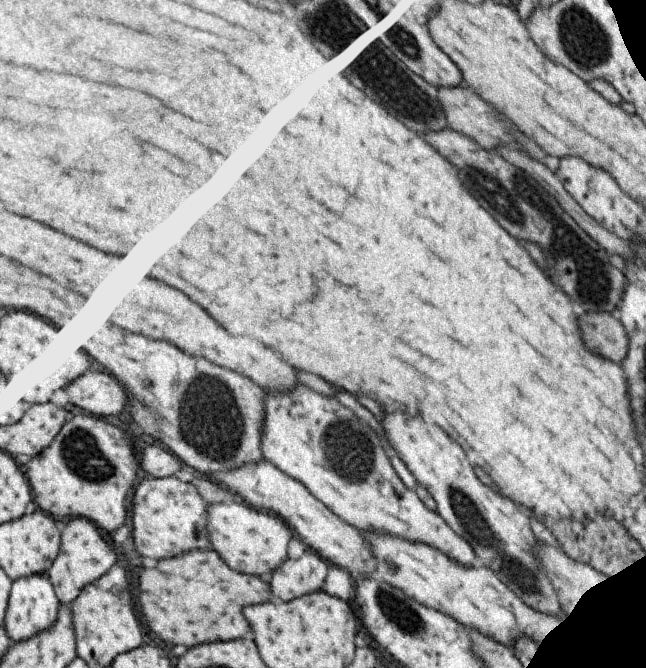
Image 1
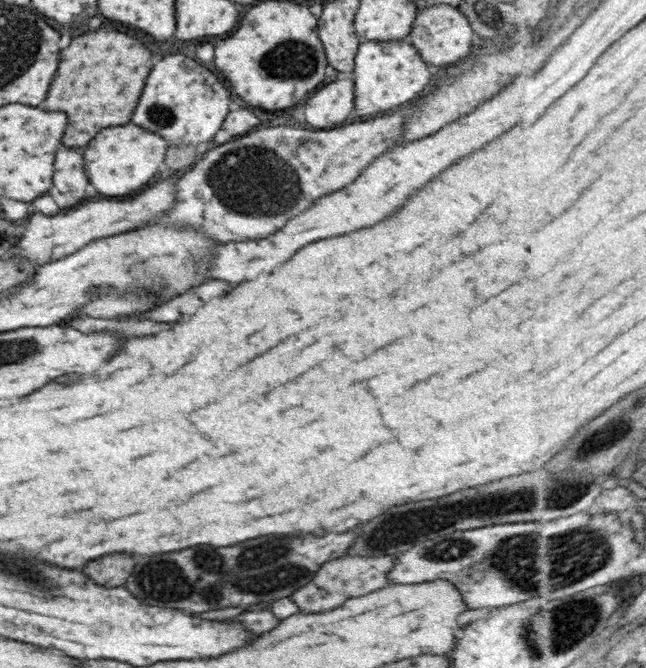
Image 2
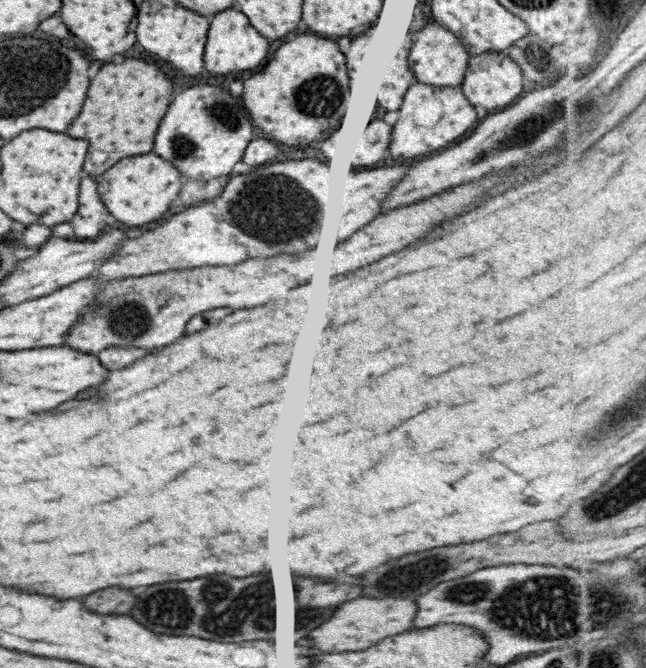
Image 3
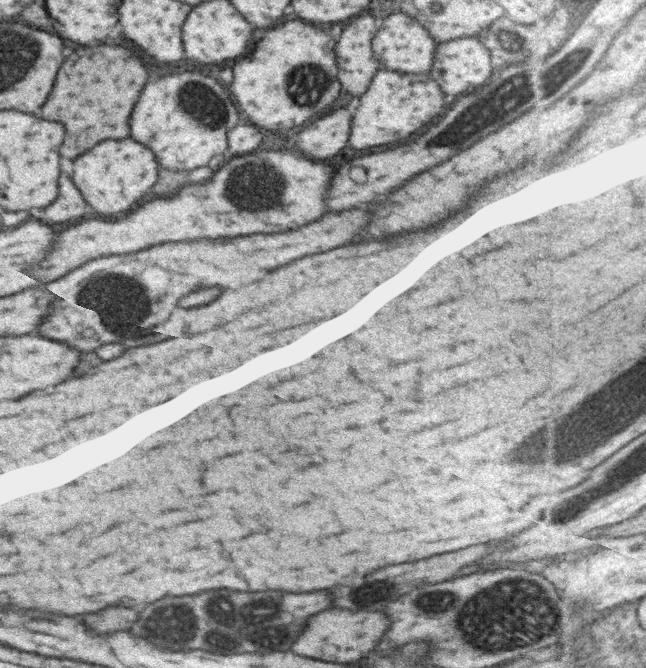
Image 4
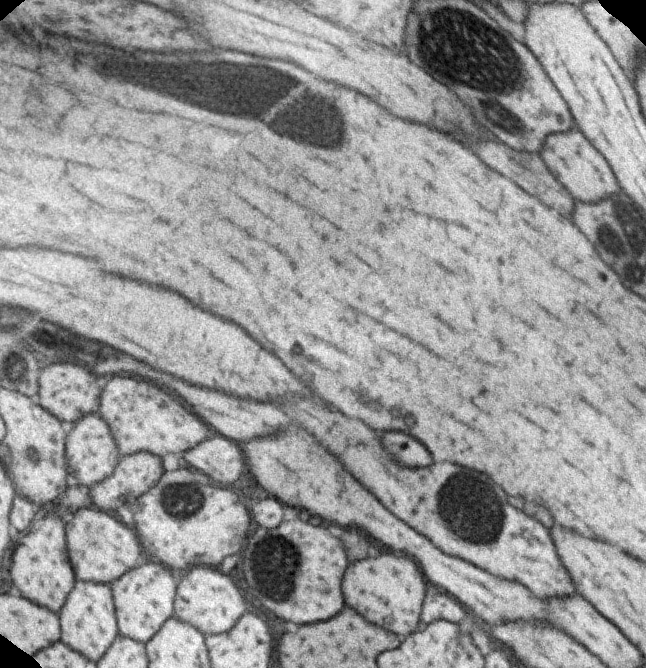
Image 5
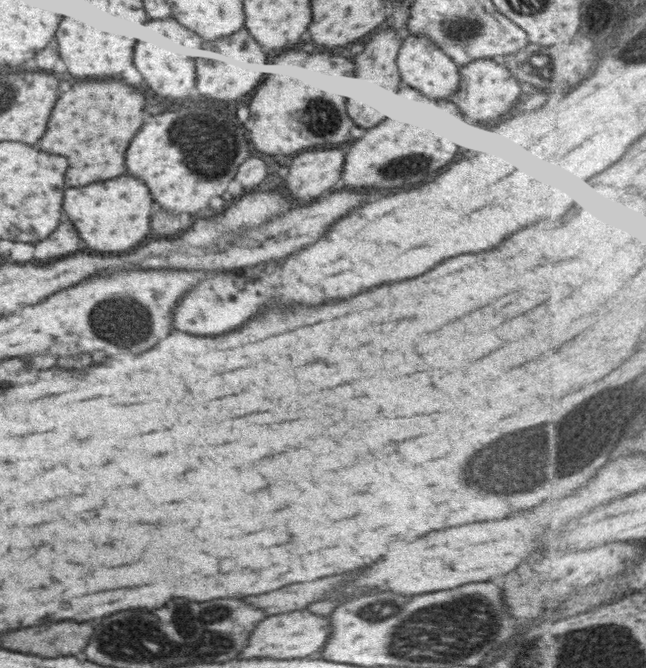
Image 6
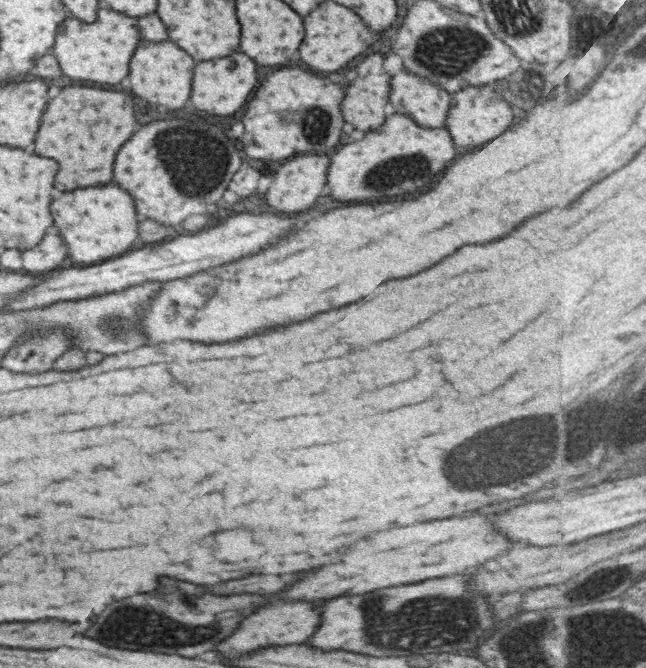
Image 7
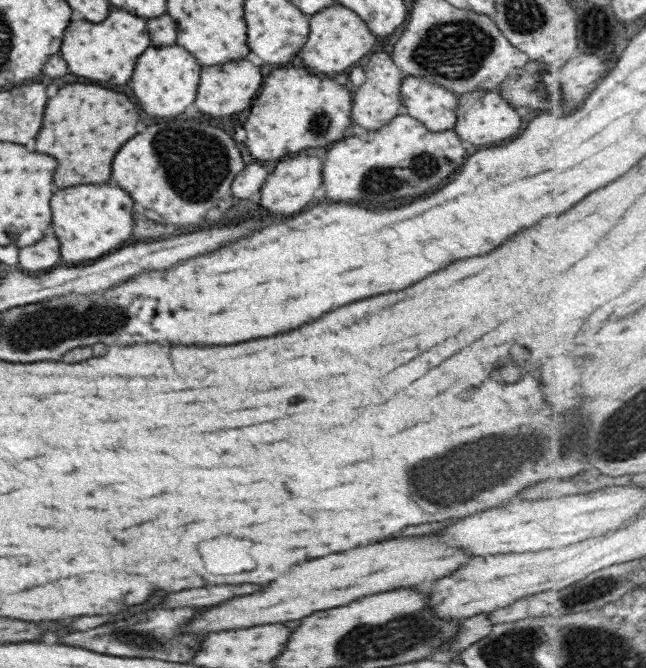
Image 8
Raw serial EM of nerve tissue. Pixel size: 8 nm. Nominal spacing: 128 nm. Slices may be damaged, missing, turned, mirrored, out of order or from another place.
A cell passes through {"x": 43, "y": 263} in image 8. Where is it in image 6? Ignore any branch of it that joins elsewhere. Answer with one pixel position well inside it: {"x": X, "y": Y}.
{"x": 66, "y": 240}

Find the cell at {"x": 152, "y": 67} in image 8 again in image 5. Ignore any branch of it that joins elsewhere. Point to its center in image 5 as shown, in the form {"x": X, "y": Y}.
{"x": 239, "y": 657}

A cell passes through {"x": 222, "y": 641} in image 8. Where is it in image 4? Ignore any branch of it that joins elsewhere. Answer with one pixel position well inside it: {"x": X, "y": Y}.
{"x": 333, "y": 635}

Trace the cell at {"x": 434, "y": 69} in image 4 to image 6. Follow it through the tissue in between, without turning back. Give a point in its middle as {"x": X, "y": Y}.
{"x": 487, "y": 91}

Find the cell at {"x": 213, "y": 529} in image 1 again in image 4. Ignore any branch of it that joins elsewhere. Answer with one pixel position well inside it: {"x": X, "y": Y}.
{"x": 113, "y": 177}

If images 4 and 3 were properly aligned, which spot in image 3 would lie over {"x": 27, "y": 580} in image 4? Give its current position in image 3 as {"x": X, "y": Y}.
{"x": 12, "y": 572}

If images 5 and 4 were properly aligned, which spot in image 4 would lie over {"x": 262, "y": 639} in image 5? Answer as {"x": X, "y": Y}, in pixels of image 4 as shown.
{"x": 150, "y": 57}

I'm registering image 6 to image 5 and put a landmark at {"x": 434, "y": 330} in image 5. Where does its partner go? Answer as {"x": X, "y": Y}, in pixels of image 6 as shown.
{"x": 281, "y": 416}

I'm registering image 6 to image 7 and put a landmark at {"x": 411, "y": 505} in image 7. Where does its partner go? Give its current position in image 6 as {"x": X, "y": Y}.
{"x": 402, "y": 519}

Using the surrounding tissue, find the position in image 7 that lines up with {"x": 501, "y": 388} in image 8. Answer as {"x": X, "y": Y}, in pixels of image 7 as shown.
{"x": 507, "y": 381}

